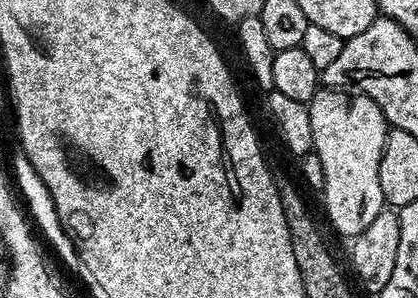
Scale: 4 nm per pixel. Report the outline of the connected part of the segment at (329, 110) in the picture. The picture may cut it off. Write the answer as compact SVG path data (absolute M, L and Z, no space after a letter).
M322 87L309 101L313 152L323 166L325 212L337 232L346 238L359 235L386 207L379 186L379 162L387 125L383 110L362 92Z

